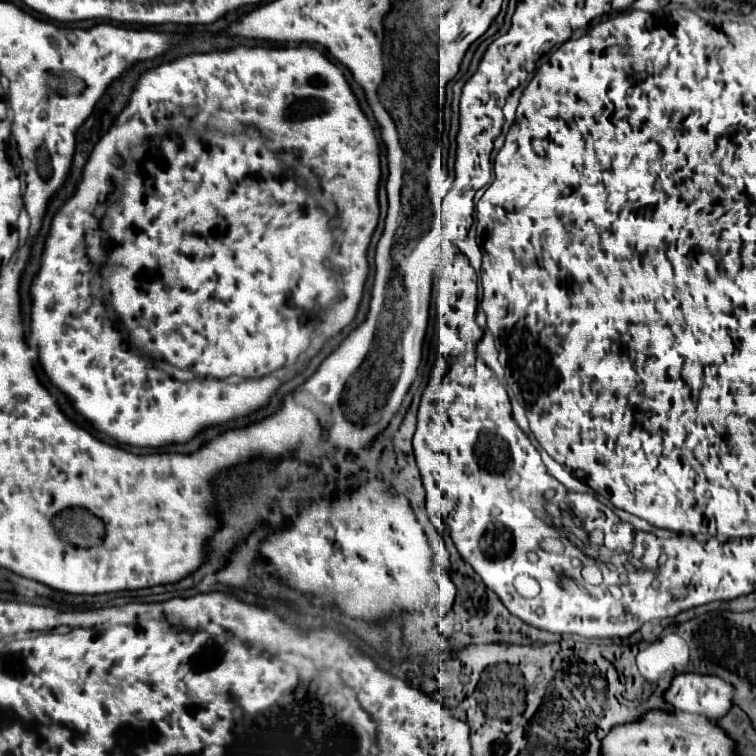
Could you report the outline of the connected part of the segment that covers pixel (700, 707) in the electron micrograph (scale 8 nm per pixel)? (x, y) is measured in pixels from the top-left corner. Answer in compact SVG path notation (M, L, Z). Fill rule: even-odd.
M682 672L672 678L666 700L676 710L718 720L732 708L732 694L734 686L718 676Z

